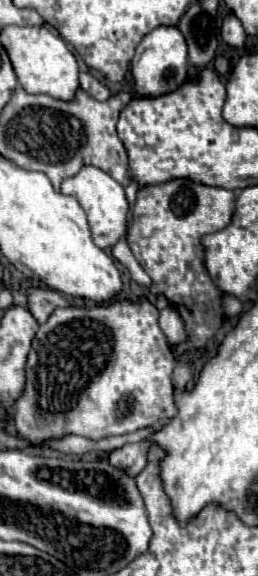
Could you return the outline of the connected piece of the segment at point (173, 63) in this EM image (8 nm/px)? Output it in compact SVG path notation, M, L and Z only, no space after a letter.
M158 26L136 48L132 58L132 74L138 96L162 96L176 90L188 78L188 46L176 26Z

